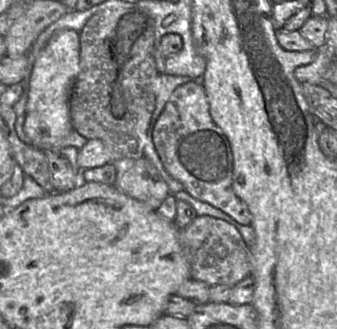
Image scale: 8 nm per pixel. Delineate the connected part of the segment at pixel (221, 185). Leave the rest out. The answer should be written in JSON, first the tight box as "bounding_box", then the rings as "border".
{"bounding_box":[152,82,252,225],"border":[[[186,82],[173,91],[154,125],[152,139],[164,169],[184,186],[186,192],[193,198],[220,209],[238,223],[251,225],[252,215],[247,205],[232,188],[234,159],[230,142],[211,117],[209,102],[201,83]]]}

